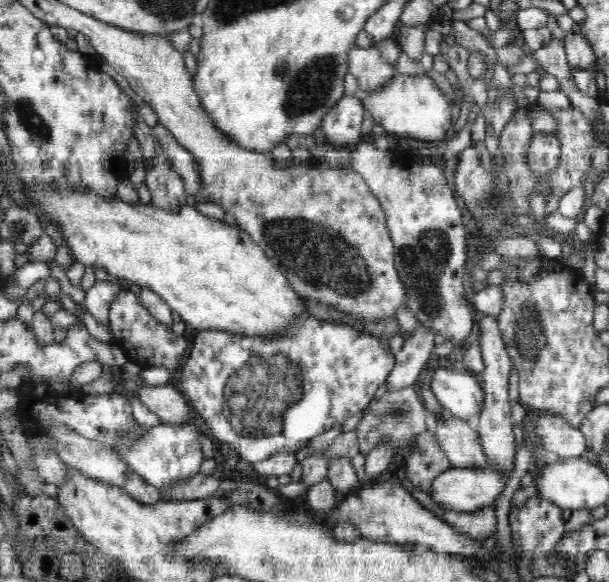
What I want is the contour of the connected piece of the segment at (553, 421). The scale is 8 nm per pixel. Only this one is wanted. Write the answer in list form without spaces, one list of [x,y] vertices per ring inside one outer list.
[[[534,409],[529,417],[535,418],[536,434],[550,457],[581,458],[588,452],[583,433],[573,428],[562,416]]]

